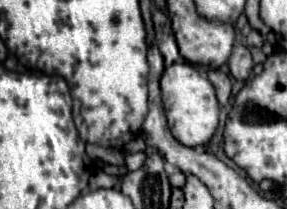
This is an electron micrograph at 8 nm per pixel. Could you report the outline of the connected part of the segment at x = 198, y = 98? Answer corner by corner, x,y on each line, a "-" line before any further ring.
178,62
164,70
160,88
162,88
164,110
166,110
166,118
168,118
172,136
178,142
192,146
192,148
206,144
218,128
218,114
220,114
214,86
208,82
208,78
204,78
192,64

